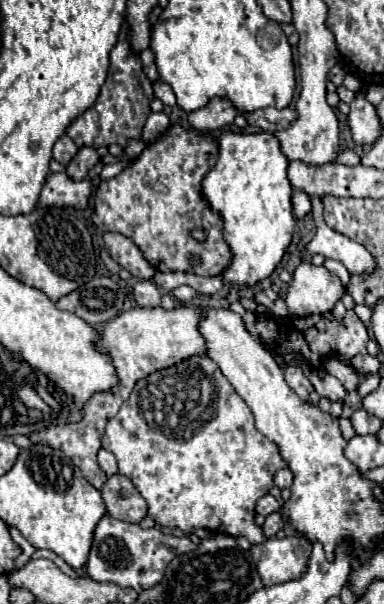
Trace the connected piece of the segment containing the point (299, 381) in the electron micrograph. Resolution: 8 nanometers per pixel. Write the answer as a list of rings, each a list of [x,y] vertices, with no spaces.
[[[288,366],[288,368],[284,370],[284,374],[286,374],[288,384],[294,388],[294,392],[296,392],[302,400],[308,400],[308,394],[310,394],[310,390],[312,390],[312,384],[310,384],[308,378],[302,374],[302,370],[296,368],[296,366]]]

